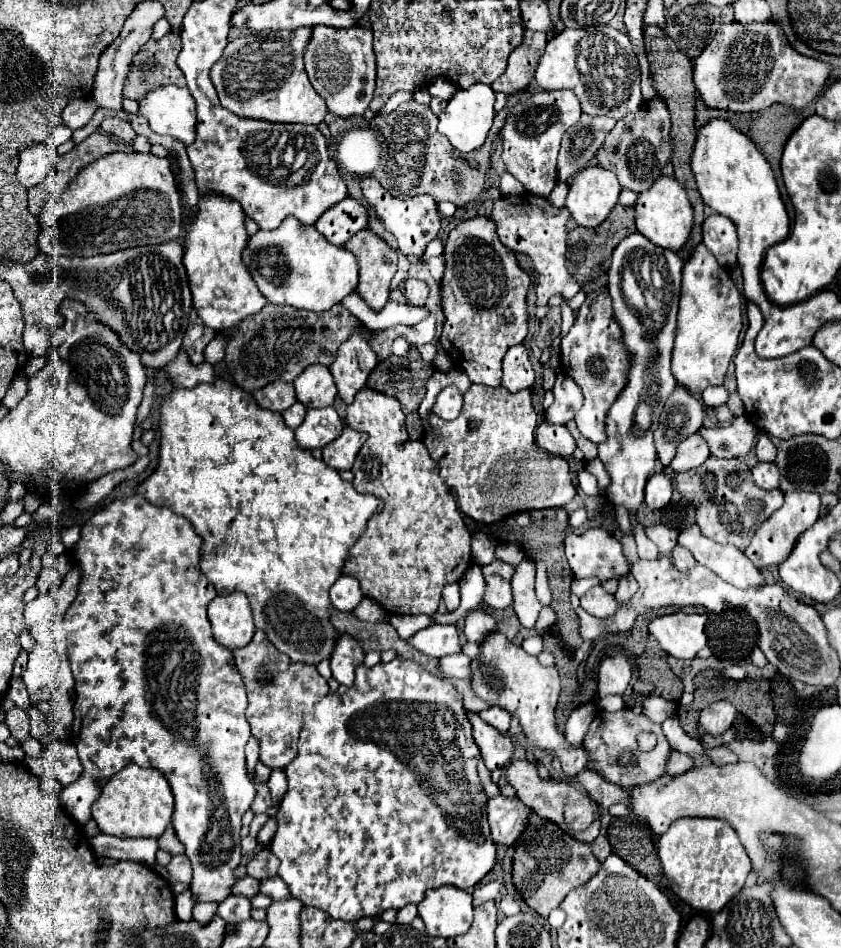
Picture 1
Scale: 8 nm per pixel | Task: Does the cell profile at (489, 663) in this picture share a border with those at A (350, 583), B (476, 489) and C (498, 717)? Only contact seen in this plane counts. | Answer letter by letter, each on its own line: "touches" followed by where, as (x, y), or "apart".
A: apart
B: apart
C: touches (502, 709)

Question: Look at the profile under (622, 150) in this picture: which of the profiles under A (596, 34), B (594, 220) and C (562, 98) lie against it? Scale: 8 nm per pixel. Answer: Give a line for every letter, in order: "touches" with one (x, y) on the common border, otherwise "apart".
A: touches (631, 112)
B: touches (613, 172)
C: apart

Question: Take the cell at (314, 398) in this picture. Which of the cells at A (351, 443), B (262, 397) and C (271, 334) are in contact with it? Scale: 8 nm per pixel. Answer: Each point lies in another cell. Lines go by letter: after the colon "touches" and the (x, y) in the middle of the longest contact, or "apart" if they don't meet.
A: apart
B: touches (295, 391)
C: touches (310, 366)

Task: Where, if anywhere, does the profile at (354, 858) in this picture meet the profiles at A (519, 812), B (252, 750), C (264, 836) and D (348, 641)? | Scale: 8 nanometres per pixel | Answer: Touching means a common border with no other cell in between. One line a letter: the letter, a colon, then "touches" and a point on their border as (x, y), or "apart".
A: touches (489, 823)
B: apart
C: touches (275, 831)
D: touches (354, 678)

